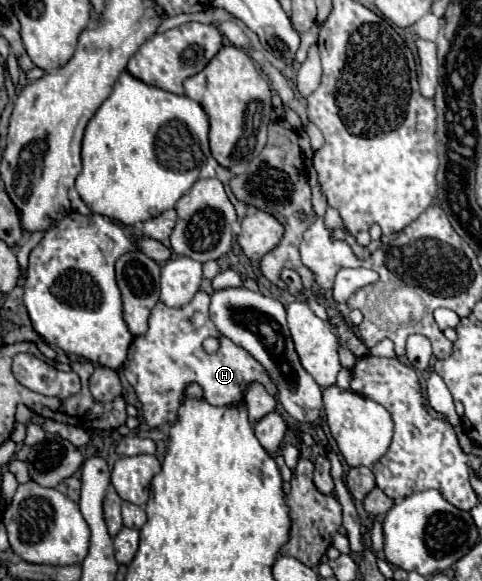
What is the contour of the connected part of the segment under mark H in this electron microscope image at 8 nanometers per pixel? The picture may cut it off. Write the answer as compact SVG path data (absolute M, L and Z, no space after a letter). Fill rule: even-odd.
M196 292L196 296L182 308L168 308L158 302L150 312L146 334L134 336L130 344L122 374L142 402L142 416L150 428L176 422L184 388L192 382L198 382L204 388L204 398L214 406L238 404L252 382L264 384L272 396L278 392L258 360L216 332L216 326L208 318L208 304L210 296L206 292ZM208 336L216 336L220 340L220 348L214 354L208 354L202 348L202 340Z

